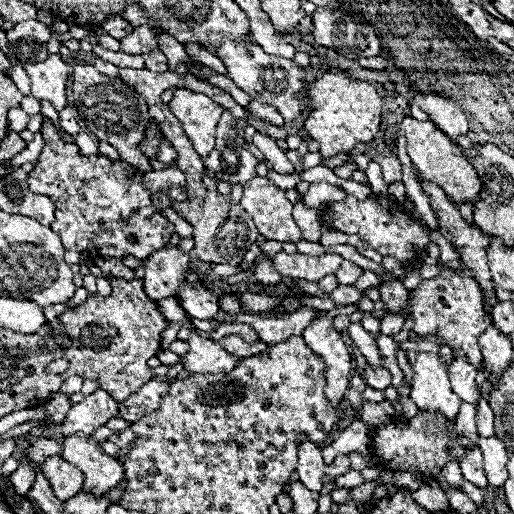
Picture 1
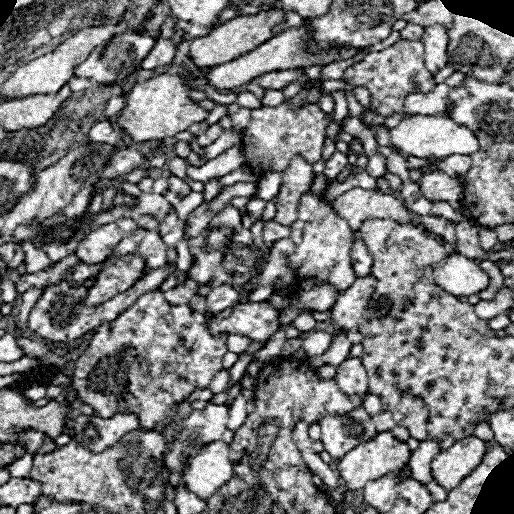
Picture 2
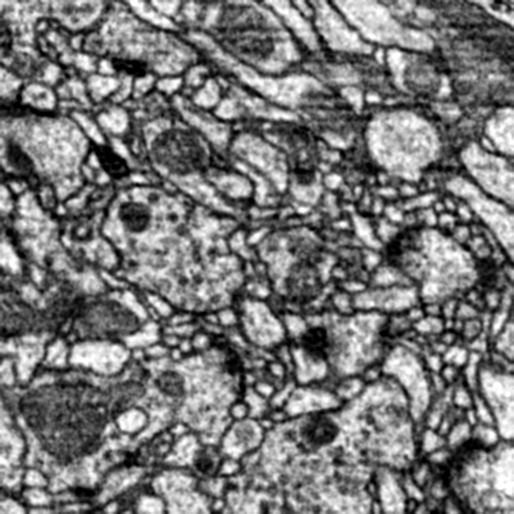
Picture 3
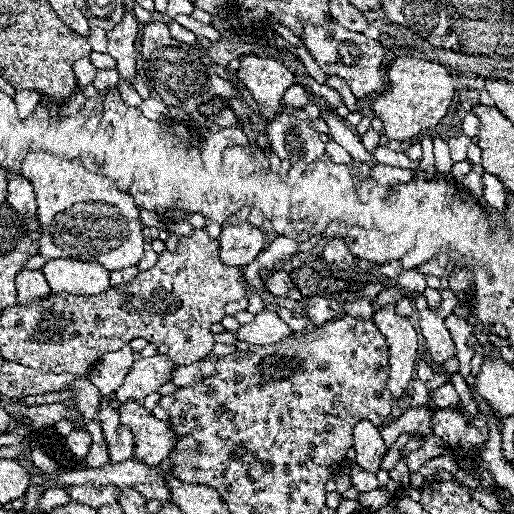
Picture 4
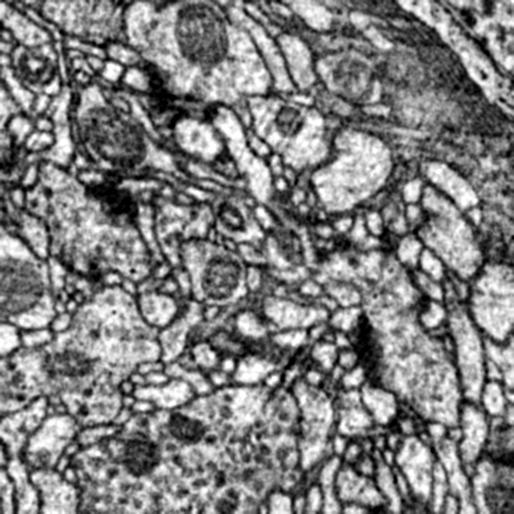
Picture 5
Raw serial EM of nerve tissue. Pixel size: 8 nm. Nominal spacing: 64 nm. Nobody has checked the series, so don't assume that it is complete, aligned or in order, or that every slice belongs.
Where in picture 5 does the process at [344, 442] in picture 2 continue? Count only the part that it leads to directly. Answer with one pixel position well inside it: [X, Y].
[44, 447]

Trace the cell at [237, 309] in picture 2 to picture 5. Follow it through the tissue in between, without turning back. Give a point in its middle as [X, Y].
[208, 359]

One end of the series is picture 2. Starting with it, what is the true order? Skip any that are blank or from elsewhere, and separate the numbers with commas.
2, 3, 1, 4, 5

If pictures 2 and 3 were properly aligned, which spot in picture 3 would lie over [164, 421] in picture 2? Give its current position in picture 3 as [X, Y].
[124, 289]

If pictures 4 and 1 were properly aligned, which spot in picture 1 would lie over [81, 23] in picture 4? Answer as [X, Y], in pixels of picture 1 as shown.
[8, 67]

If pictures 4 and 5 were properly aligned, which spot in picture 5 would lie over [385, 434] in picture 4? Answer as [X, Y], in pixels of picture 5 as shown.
[297, 500]

